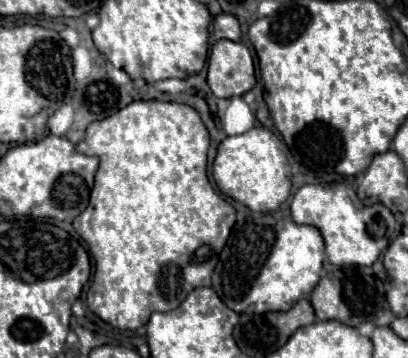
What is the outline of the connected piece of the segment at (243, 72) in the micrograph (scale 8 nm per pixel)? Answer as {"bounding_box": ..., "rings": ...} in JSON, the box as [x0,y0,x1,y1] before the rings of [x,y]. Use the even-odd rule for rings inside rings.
{"bounding_box":[208,40,256,98],"rings":[[[218,40],[210,50],[208,86],[218,98],[242,96],[256,84],[250,50],[242,42]]]}

